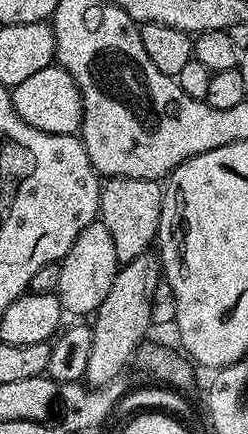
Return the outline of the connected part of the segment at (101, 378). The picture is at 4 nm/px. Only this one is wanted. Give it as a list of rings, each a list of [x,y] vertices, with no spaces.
[[[153,250],[119,266],[112,289],[108,289],[108,297],[100,301],[98,310],[92,316],[92,354],[88,357],[88,369],[84,376],[89,386],[106,387],[132,363],[138,348],[149,336],[146,334],[152,330],[152,297],[159,282],[160,264]]]

